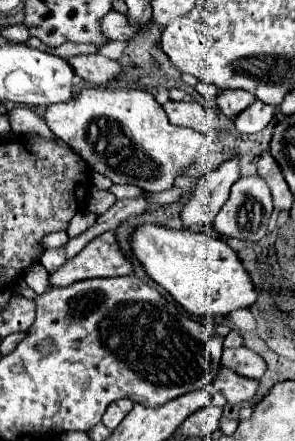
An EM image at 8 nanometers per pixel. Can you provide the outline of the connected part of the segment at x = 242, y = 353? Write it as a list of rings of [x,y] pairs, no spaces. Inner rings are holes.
[[[248,346],[224,350],[222,364],[226,368],[234,370],[236,374],[242,374],[242,376],[248,376],[248,378],[256,378],[256,380],[266,372],[266,362],[256,352],[252,352]]]

